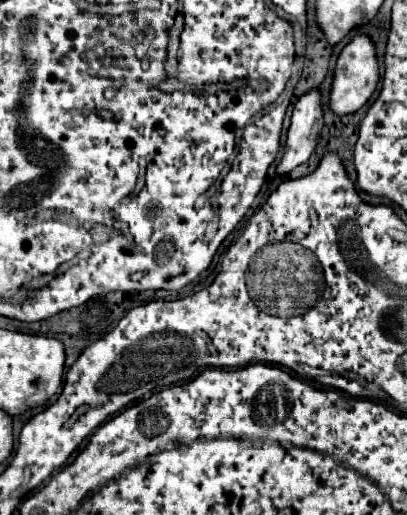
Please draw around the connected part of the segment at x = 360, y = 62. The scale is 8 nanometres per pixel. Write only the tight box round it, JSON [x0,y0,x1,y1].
[331,34,379,114]

